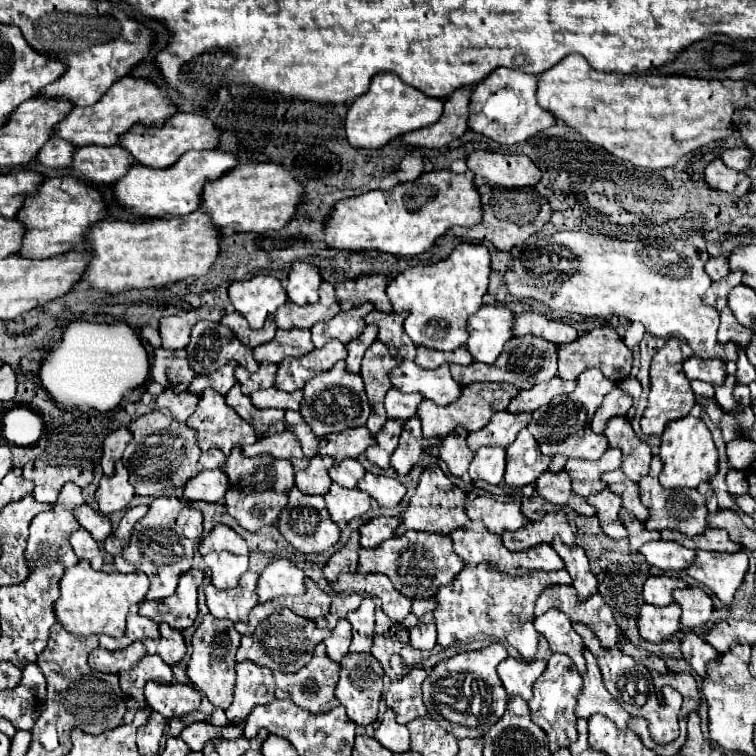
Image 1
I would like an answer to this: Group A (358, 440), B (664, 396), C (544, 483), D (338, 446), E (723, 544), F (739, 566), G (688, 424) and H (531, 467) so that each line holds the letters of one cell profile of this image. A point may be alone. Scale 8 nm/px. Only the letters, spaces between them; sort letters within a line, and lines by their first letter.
A D
B
C
E
F
G
H

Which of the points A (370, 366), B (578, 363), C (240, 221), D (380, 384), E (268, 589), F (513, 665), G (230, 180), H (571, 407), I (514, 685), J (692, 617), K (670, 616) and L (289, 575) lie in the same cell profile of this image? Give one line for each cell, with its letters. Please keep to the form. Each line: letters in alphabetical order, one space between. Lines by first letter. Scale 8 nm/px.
A D
B
C G
E L
F I
H
J
K

